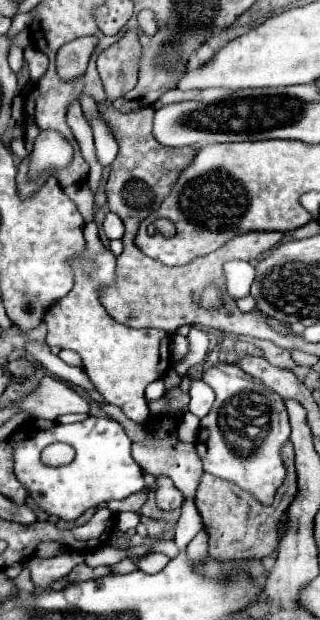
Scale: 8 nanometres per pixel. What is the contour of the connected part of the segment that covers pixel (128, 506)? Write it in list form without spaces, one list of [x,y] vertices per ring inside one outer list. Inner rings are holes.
[[[143,491],[135,493],[135,495],[129,495],[127,499],[121,499],[121,501],[111,501],[107,507],[113,511],[113,513],[121,513],[121,511],[139,511],[143,507],[143,503],[147,501],[147,495]]]

